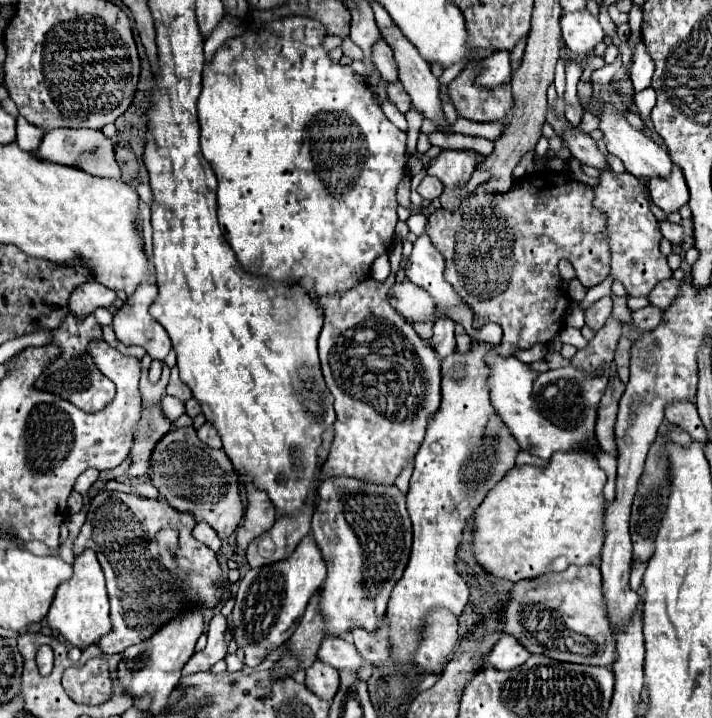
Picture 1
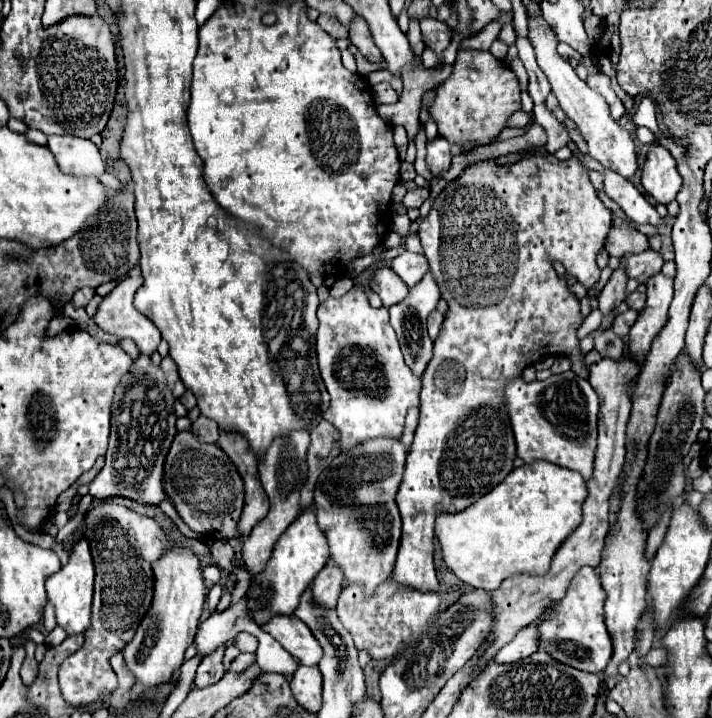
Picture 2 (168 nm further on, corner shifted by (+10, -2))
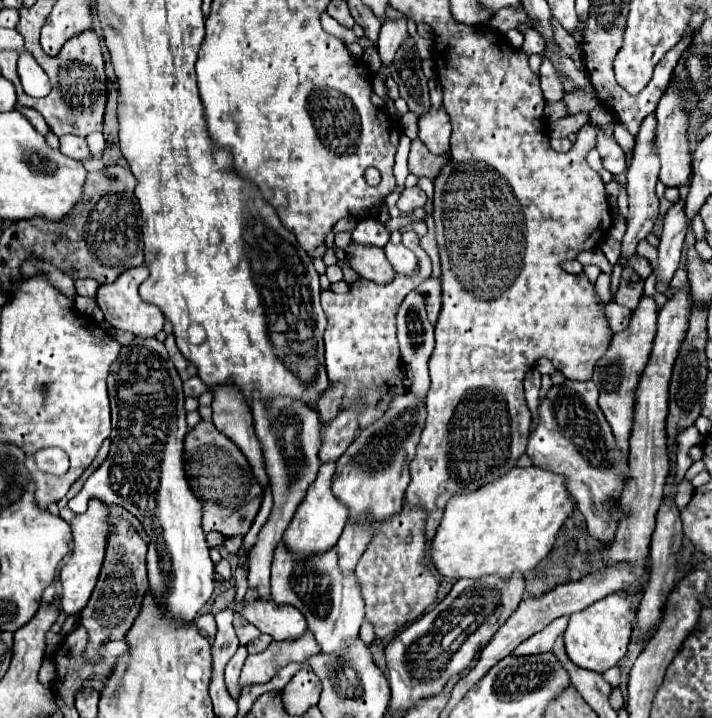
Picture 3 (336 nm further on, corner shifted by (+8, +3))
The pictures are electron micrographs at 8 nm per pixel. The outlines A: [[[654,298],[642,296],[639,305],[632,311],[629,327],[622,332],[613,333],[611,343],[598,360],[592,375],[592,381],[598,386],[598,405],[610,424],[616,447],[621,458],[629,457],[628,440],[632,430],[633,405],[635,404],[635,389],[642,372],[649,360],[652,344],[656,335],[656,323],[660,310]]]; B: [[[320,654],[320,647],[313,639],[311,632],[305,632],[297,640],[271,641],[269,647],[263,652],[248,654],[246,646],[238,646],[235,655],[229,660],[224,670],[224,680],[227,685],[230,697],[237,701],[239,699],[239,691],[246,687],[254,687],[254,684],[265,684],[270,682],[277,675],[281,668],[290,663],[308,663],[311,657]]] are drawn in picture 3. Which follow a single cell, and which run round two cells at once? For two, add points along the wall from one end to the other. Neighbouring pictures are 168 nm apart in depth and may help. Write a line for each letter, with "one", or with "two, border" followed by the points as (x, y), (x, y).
A: one
B: two, border (248, 654), (239, 669), (236, 681), (236, 687), (239, 690)

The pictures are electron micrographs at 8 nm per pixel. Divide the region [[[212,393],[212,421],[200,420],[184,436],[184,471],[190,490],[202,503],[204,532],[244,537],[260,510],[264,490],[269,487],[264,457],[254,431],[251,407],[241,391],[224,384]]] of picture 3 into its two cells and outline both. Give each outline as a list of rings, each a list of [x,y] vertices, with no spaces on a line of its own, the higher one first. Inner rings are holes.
[[[221,385],[212,391],[213,400],[211,404],[212,408],[212,421],[215,428],[218,428],[221,434],[224,434],[232,440],[237,448],[241,450],[241,453],[247,459],[249,467],[255,475],[256,482],[260,484],[260,488],[264,491],[268,485],[268,476],[264,468],[264,457],[262,453],[262,448],[260,448],[260,442],[254,431],[254,421],[250,405],[244,400],[243,394],[236,387],[232,385]]]
[[[202,419],[184,436],[182,455],[190,490],[202,503],[204,532],[220,532],[227,538],[244,537],[260,510],[264,491],[241,450],[215,428],[213,421]]]

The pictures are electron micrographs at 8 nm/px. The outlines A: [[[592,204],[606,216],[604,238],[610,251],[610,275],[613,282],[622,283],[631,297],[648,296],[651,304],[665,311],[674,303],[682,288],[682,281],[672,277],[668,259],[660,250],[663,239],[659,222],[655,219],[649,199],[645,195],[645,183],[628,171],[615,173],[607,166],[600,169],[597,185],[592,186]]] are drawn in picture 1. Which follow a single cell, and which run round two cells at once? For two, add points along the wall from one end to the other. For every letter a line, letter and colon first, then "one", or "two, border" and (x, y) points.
A: two, border (671, 277), (661, 280), (648, 295)

